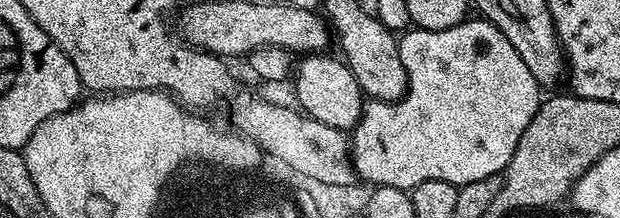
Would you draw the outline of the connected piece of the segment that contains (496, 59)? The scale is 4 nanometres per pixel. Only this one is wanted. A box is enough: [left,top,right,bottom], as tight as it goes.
[350,19,542,191]

